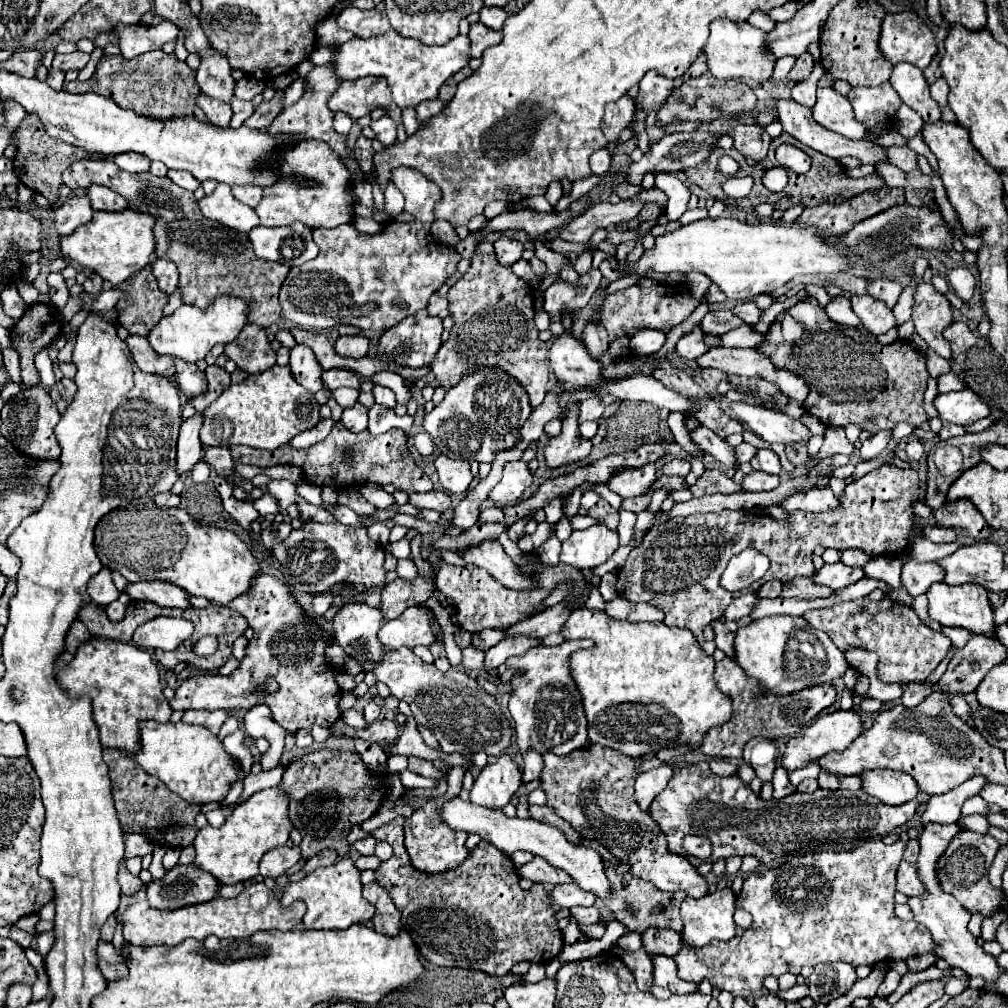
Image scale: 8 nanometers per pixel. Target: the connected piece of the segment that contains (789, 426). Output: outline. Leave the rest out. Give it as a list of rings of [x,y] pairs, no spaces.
[[[733,402],[729,406],[729,414],[743,422],[753,434],[767,442],[781,442],[793,444],[801,440],[809,440],[811,432],[801,420],[793,420],[787,414],[779,414],[775,410],[767,410],[765,406],[755,406],[747,402]]]

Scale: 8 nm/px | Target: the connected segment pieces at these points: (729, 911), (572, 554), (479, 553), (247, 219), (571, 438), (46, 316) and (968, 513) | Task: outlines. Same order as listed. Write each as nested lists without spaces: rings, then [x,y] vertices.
[[[731,888],[711,892],[703,898],[687,896],[681,904],[683,942],[705,946],[711,940],[731,940],[735,936],[735,894]]]
[[[603,524],[585,530],[573,530],[573,534],[563,542],[561,562],[581,570],[593,570],[599,564],[605,564],[617,548],[617,532],[609,530]]]
[[[485,540],[477,548],[471,548],[471,552],[457,552],[467,566],[479,566],[485,568],[491,576],[495,576],[497,582],[501,582],[507,588],[533,588],[535,582],[529,578],[523,578],[511,558],[505,554],[501,544],[497,540]]]
[[[219,184],[213,194],[205,196],[199,202],[199,208],[201,208],[203,216],[207,216],[209,220],[227,224],[229,228],[233,228],[237,232],[249,232],[251,228],[259,226],[257,212],[251,206],[235,200],[235,196],[231,194],[231,188],[227,184]]]
[[[569,402],[567,408],[569,408],[569,418],[563,420],[563,432],[555,438],[549,438],[544,448],[545,461],[549,466],[577,462],[587,458],[591,452],[591,440],[585,440],[577,426],[575,402]]]
[[[31,304],[23,318],[11,330],[11,342],[21,358],[21,380],[25,386],[39,384],[39,372],[33,364],[35,354],[49,346],[61,332],[63,320],[51,304]]]
[[[957,500],[947,502],[939,510],[933,512],[935,526],[941,528],[961,528],[965,534],[969,534],[973,540],[987,540],[989,538],[989,526],[979,514],[979,510],[969,500]]]

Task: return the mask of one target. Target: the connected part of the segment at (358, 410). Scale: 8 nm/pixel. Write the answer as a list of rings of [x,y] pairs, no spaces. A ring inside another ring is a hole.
[[[357,402],[351,408],[345,408],[341,414],[341,422],[345,424],[345,428],[349,428],[351,432],[361,432],[367,428],[367,408]]]

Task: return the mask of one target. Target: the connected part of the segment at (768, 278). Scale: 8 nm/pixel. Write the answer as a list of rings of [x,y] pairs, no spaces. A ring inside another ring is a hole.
[[[703,218],[683,224],[673,232],[665,232],[655,238],[653,248],[643,250],[637,262],[629,262],[629,258],[619,260],[611,254],[607,258],[615,260],[615,272],[637,278],[649,272],[701,272],[715,282],[729,300],[749,300],[757,294],[773,292],[799,274],[835,274],[847,268],[845,254],[825,244],[813,228],[797,224],[781,226],[773,222],[747,226],[735,218]]]

